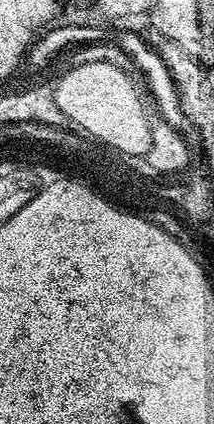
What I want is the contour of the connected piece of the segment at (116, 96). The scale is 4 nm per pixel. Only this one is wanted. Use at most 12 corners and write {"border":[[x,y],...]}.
{"border":[[109,63],[75,64],[56,107],[86,137],[145,158],[139,86]]}

